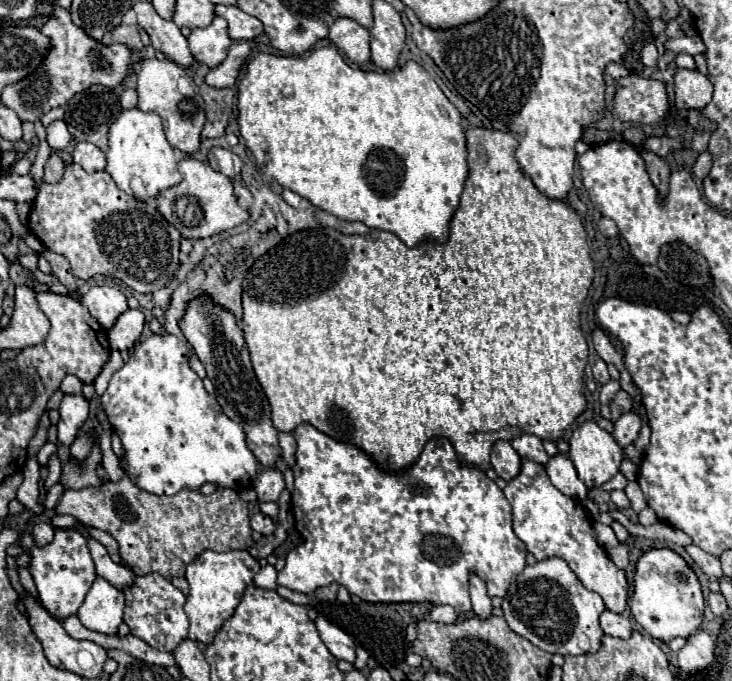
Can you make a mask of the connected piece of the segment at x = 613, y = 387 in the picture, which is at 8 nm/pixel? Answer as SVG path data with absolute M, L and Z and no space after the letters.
M610 380L608 384L604 384L604 386L600 388L600 404L610 404L618 390L620 390L618 380Z

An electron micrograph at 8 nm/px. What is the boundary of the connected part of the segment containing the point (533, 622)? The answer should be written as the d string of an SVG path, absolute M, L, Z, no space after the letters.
M548 558L534 566L526 566L516 583L511 583L502 610L508 626L544 652L578 656L598 652L602 644L604 632L598 624L598 616L604 612L604 602L596 592L586 590L570 566L560 558Z

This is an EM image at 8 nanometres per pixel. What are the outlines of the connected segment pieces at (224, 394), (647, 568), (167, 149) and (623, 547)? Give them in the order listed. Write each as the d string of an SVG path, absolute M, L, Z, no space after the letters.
M200 296L192 300L186 308L186 314L180 322L180 328L190 342L192 350L204 364L208 378L212 380L216 388L216 398L222 410L226 412L228 418L238 422L244 432L246 432L246 442L256 460L264 468L272 468L276 464L276 458L280 456L280 446L278 446L278 430L272 426L270 420L270 406L264 396L264 390L260 388L252 362L248 356L248 348L242 336L242 330L236 324L236 318L226 312L222 306L216 306L208 296Z
M662 548L662 550L648 550L640 556L636 564L634 594L630 608L636 622L654 640L670 642L676 636L688 638L698 630L704 612L704 598L700 582L692 572L692 568L676 552Z
M138 108L124 110L116 122L110 126L108 132L110 148L106 152L108 164L106 172L112 176L116 186L134 196L136 200L152 200L166 188L176 186L182 176L178 172L178 162L174 158L174 148L168 144L164 130L162 130L162 120L154 112L142 112Z
M620 544L618 548L610 550L608 554L616 562L616 566L620 566L620 568L626 568L628 566L628 544Z

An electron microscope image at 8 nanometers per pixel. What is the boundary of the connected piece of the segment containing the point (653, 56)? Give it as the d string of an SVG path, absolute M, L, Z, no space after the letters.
M652 42L644 44L642 46L642 52L640 52L640 60L644 66L656 66L656 60L658 60L658 50Z

